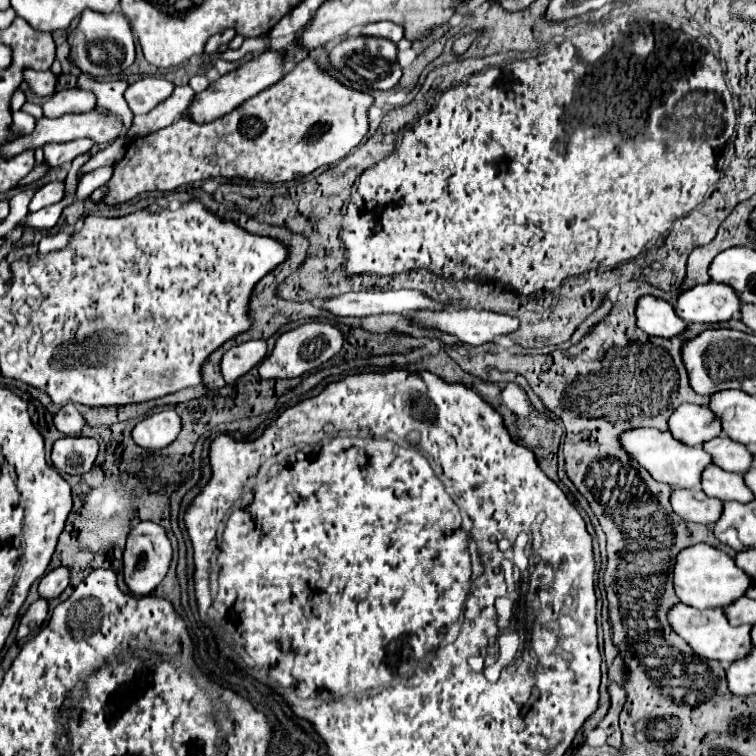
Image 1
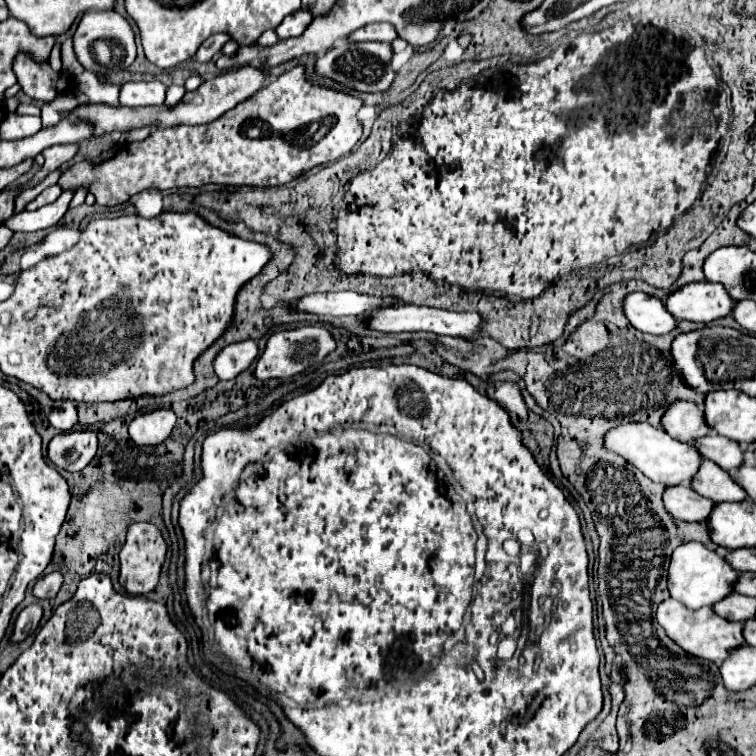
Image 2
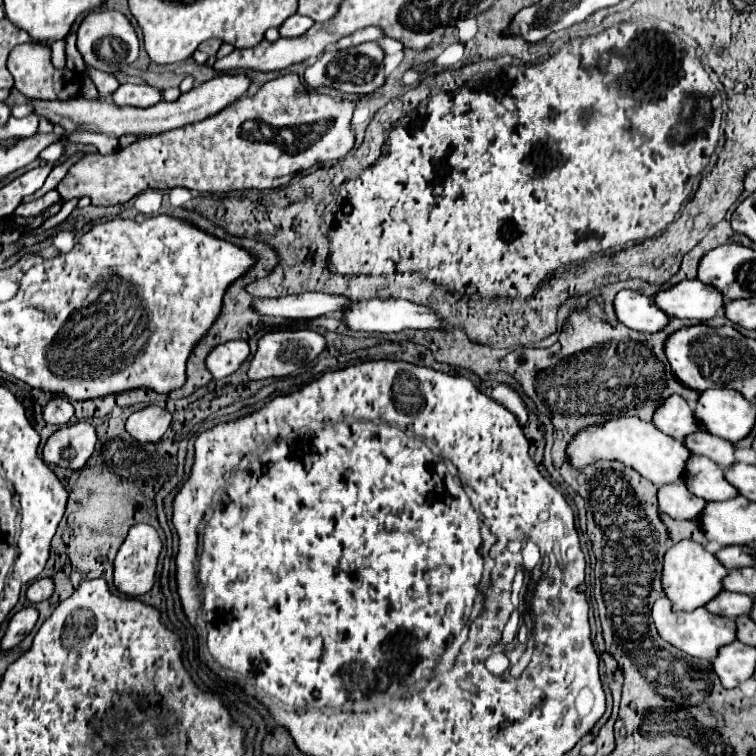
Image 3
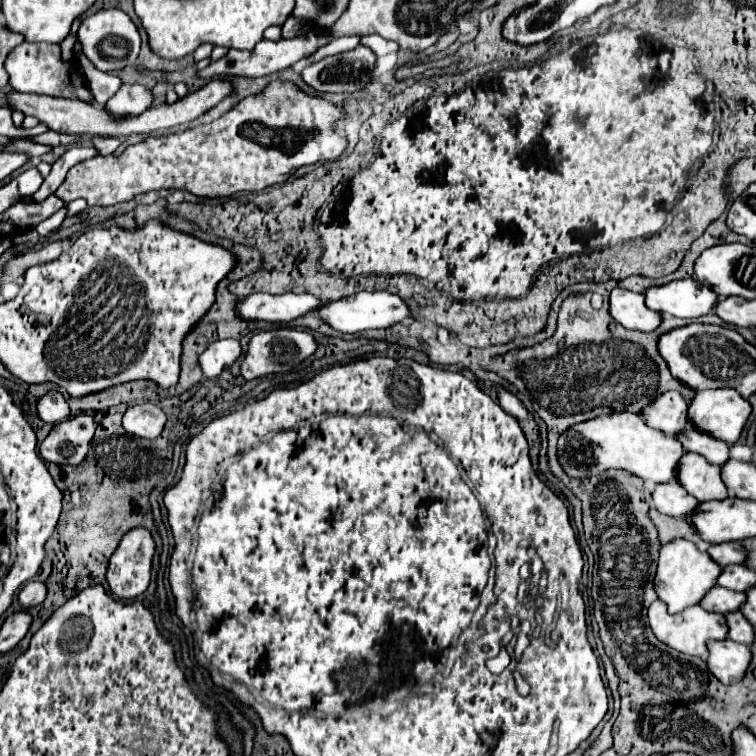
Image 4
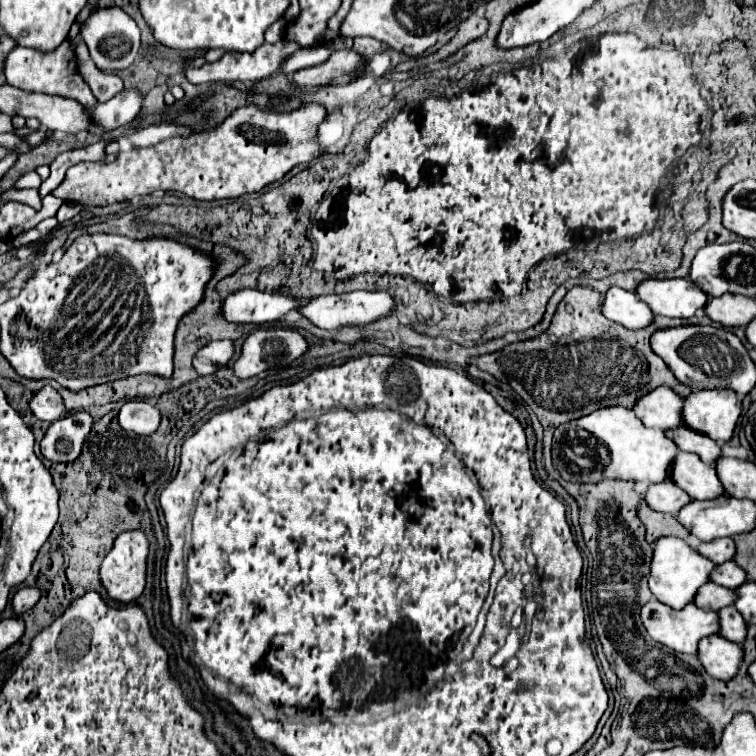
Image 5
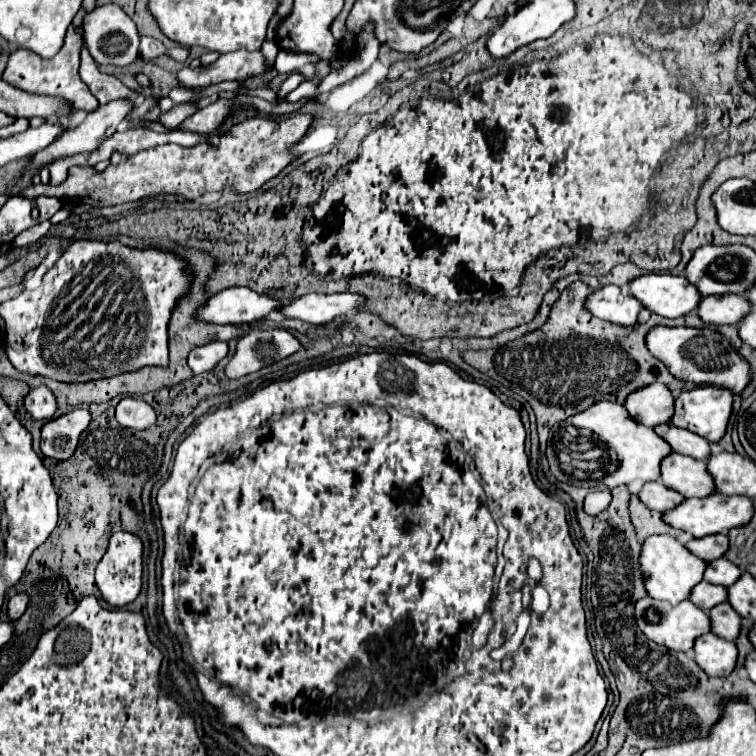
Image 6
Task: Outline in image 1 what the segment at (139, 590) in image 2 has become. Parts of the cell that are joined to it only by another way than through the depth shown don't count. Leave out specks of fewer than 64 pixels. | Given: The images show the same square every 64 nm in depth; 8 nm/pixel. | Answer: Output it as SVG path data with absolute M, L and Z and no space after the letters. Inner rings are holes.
M140 522L128 534L124 548L124 582L132 594L144 596L150 594L166 576L172 558L172 546L162 526L154 522Z

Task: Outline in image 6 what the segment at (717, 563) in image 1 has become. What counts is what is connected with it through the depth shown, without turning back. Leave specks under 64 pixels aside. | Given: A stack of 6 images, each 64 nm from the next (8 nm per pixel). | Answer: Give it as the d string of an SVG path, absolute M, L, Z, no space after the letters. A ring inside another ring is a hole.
M648 536L640 552L640 568L644 572L644 586L648 596L656 600L666 600L672 606L686 600L696 582L702 580L706 562L690 554L676 538L672 536Z

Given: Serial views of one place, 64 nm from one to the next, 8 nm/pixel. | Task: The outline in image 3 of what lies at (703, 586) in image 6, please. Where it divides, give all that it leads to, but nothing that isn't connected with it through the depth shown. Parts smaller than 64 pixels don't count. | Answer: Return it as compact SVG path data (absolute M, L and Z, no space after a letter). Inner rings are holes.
M722 590L720 594L716 594L710 602L704 604L704 608L712 614L720 614L720 616L728 616L728 618L736 618L740 614L748 614L752 608L752 598L748 594L736 594L736 592L728 592Z

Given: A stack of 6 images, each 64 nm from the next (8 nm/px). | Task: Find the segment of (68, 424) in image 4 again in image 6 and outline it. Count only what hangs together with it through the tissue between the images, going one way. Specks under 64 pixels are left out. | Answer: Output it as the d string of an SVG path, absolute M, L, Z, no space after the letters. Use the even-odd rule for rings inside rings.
M76 408L68 414L48 420L42 426L42 454L56 460L66 460L74 454L78 436L88 428L90 412Z

